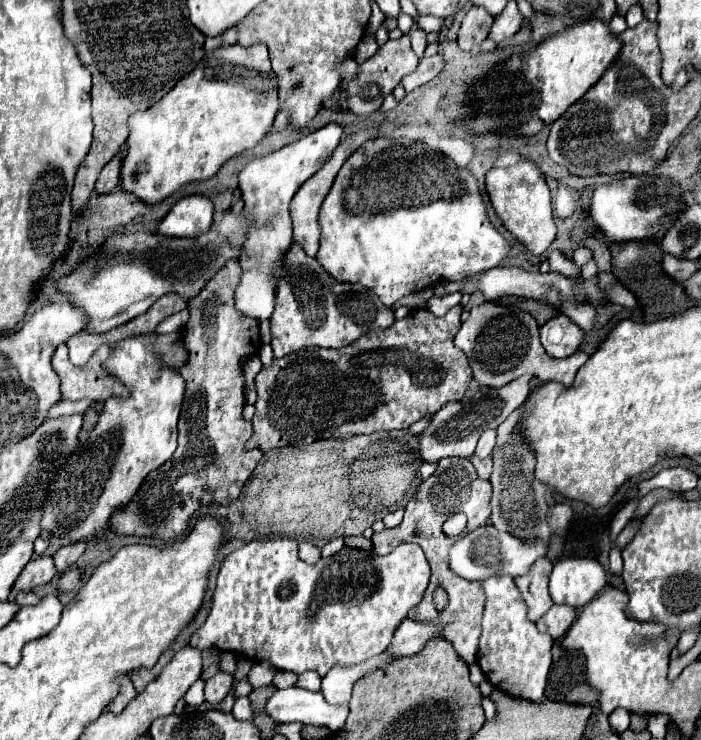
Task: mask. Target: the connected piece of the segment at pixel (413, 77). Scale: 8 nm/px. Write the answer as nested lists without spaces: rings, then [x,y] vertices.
[[[435,54],[431,58],[421,58],[419,68],[415,72],[411,72],[409,76],[405,76],[405,80],[401,84],[403,84],[403,88],[407,92],[411,92],[411,90],[415,90],[415,88],[431,82],[443,70],[443,66],[445,66],[443,54]]]

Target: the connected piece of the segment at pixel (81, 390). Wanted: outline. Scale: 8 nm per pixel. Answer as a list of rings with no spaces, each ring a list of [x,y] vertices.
[[[61,344],[53,356],[53,368],[61,378],[61,392],[65,400],[81,400],[91,398],[95,402],[105,402],[111,396],[129,396],[129,388],[115,376],[111,376],[103,364],[111,356],[113,346],[101,346],[93,358],[83,366],[77,368],[71,364],[67,346]]]

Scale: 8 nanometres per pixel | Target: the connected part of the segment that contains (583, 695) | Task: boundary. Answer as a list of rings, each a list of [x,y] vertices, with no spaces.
[[[553,648],[553,666],[551,680],[545,690],[545,696],[555,702],[573,702],[573,704],[599,704],[599,692],[593,690],[585,680],[585,656],[581,652]]]

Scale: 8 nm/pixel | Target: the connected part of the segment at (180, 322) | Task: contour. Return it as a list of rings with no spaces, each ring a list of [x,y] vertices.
[[[181,310],[181,312],[165,318],[165,320],[157,326],[157,334],[173,334],[173,332],[179,332],[179,330],[185,326],[187,318],[189,318],[189,310]]]

